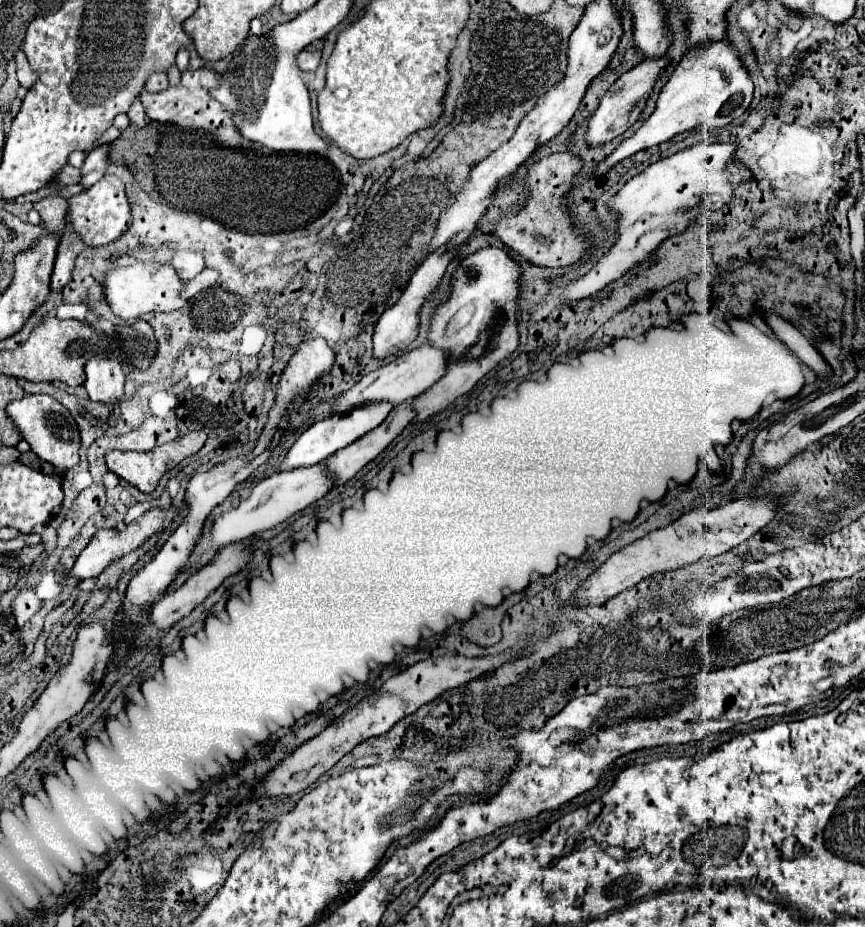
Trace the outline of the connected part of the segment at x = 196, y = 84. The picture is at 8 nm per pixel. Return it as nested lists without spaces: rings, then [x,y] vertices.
[[[201,67],[197,71],[183,73],[179,87],[169,87],[169,89],[165,89],[161,93],[143,91],[139,99],[141,99],[141,103],[143,103],[145,111],[147,111],[147,117],[151,121],[173,123],[173,125],[179,125],[183,129],[193,129],[193,131],[205,131],[207,135],[215,137],[221,145],[231,147],[231,149],[257,149],[255,143],[249,143],[239,133],[239,129],[235,129],[233,115],[219,101],[215,101],[211,97],[209,91],[215,89],[215,87],[219,87],[219,85],[221,85],[221,75],[215,73],[209,67]]]

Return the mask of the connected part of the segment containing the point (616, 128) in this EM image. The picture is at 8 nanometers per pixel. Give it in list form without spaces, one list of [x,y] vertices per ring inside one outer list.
[[[661,55],[655,61],[643,61],[643,63],[635,65],[633,69],[629,69],[627,73],[623,73],[613,83],[613,87],[605,93],[599,107],[595,109],[595,115],[589,121],[589,129],[587,129],[585,139],[591,147],[597,147],[601,143],[607,143],[607,141],[623,135],[639,119],[643,107],[647,105],[647,97],[651,95],[651,91],[655,87],[655,81],[659,79],[665,65],[667,65],[667,55]]]

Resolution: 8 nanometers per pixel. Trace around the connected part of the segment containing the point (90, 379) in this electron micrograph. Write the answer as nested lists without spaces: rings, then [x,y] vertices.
[[[95,357],[85,365],[85,389],[91,401],[117,403],[123,397],[125,373],[115,359]]]

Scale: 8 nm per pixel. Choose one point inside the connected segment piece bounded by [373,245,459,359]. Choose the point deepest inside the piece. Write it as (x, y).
(398, 327)

